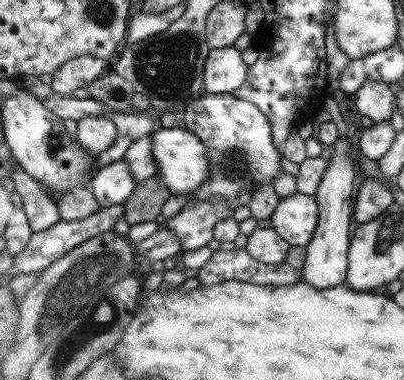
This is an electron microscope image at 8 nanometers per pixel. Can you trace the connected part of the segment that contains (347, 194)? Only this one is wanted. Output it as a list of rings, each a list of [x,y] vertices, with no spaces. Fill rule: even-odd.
[[[338,135],[328,169],[316,193],[320,206],[319,223],[313,240],[307,245],[306,266],[301,271],[304,278],[302,281],[314,285],[316,289],[330,289],[345,284],[349,274],[349,249],[353,243],[353,239],[350,239],[350,219],[352,207],[356,203],[356,199],[352,199],[356,181],[356,159],[350,155],[350,142],[347,135]]]

